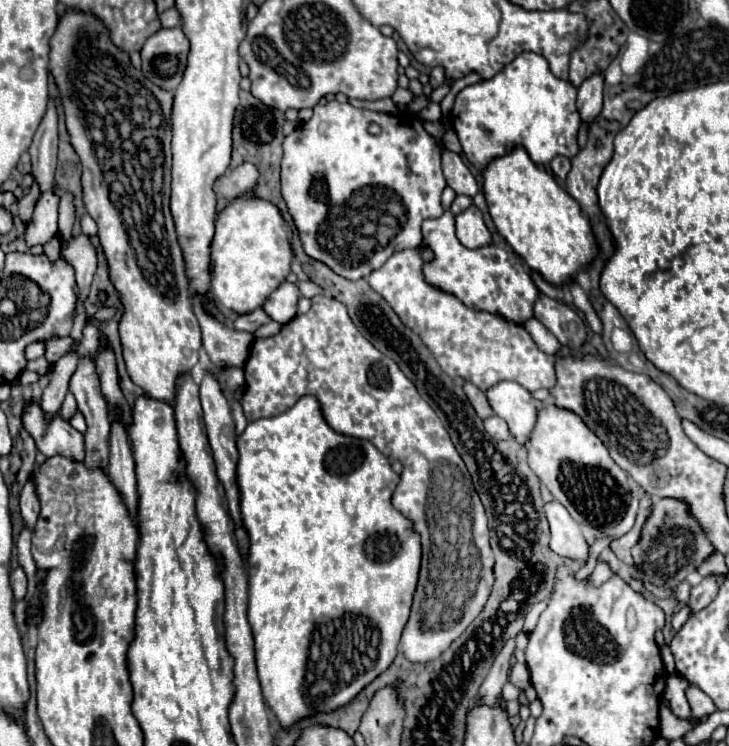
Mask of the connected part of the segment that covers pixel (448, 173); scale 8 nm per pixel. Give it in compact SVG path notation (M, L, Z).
M443 149L443 173L445 173L447 185L457 195L475 197L475 193L479 193L479 185L471 175L469 167L463 163L463 159L457 153L451 153L447 149Z

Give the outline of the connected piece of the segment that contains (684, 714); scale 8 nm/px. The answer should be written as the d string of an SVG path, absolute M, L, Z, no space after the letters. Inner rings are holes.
M669 675L667 681L665 681L663 699L669 703L673 715L679 717L679 719L689 719L691 717L691 709L689 709L689 703L685 699L685 689L687 687L689 687L689 683L679 675Z

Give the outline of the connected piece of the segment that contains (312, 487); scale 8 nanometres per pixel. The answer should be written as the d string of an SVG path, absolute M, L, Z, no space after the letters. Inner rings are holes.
M311 395L301 397L291 409L271 417L251 421L243 435L237 439L239 463L237 463L237 485L241 491L241 515L243 525L249 533L249 625L253 625L253 637L257 647L257 673L269 707L283 727L291 727L305 715L315 711L333 711L347 705L365 685L369 685L379 673L383 673L397 655L401 631L409 619L413 593L417 587L417 575L421 569L421 537L413 531L413 523L401 515L391 503L393 487L399 485L401 477L393 471L389 459L373 447L373 443L363 439L353 439L333 431L323 415L319 401Z

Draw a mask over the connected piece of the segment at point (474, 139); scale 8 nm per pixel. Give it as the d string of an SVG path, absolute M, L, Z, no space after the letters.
M525 51L525 53L517 55L509 65L505 65L493 79L483 79L475 85L461 89L455 97L455 105L453 105L449 117L451 117L455 133L459 135L467 161L473 167L477 167L479 171L483 171L485 165L493 157L499 157L499 155L511 151L515 145L525 147L525 151L529 153L533 163L545 165L557 155L573 157L579 151L577 133L581 127L581 115L577 111L575 97L577 97L577 89L569 81L555 77L549 71L549 63L545 57Z

